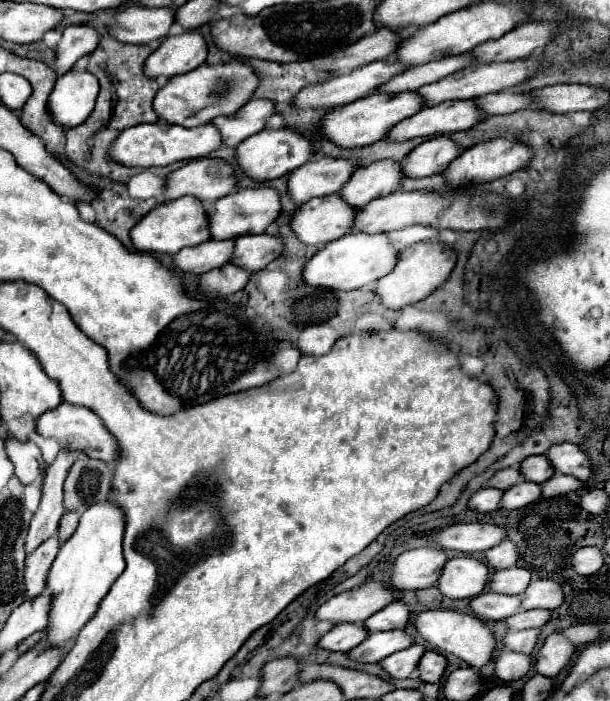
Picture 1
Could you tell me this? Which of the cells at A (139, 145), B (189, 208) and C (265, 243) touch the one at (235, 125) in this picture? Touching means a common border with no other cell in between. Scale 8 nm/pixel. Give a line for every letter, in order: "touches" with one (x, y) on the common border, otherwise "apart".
A: touches (219, 132)
B: apart
C: apart

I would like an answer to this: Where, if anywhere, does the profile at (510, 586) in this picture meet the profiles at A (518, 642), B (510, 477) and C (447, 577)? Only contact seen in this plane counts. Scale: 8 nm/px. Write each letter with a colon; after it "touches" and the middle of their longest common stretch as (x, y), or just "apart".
A: apart
B: apart
C: touches (488, 580)

